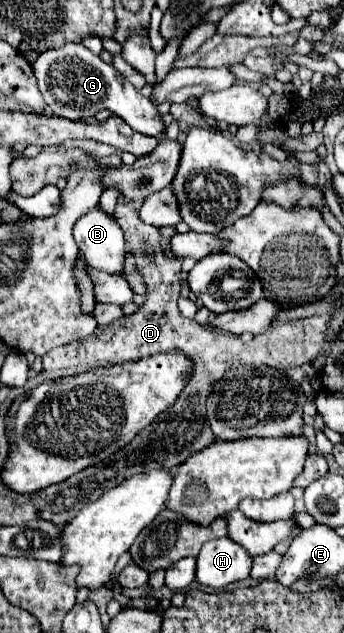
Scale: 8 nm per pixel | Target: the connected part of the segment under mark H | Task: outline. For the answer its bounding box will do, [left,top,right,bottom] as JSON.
[197,538,253,588]

